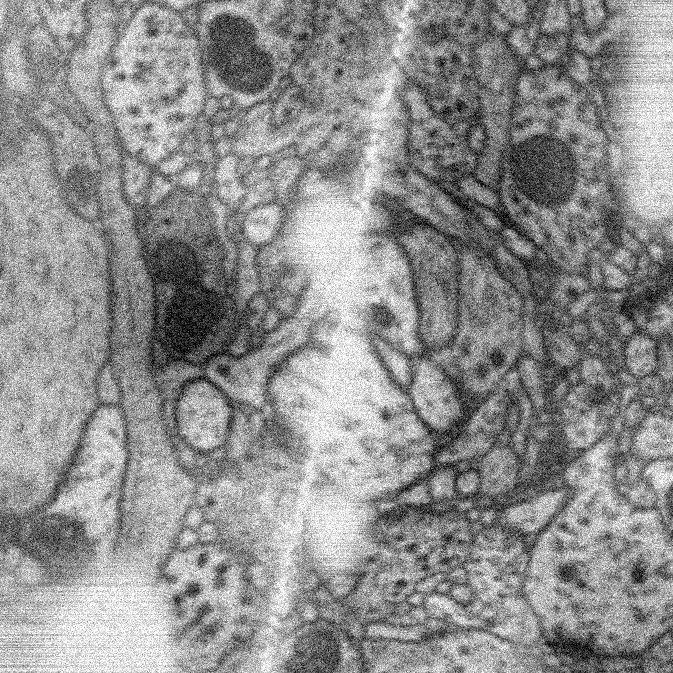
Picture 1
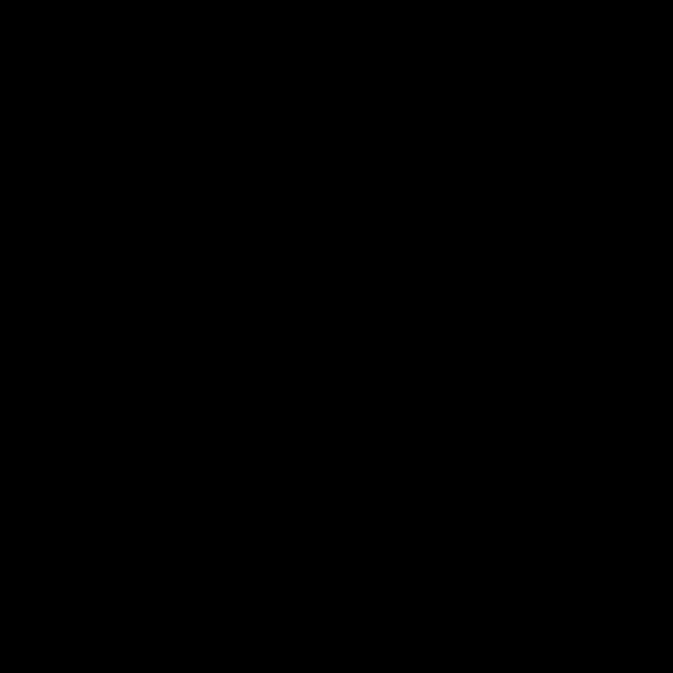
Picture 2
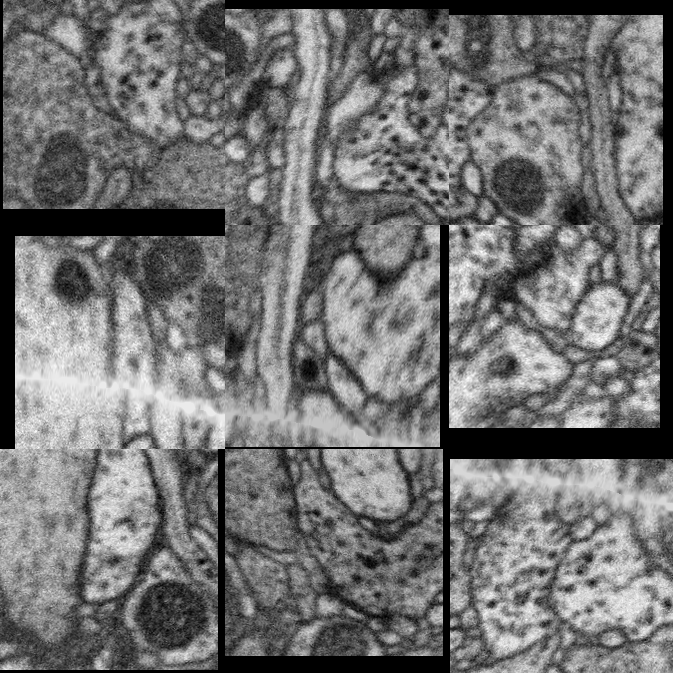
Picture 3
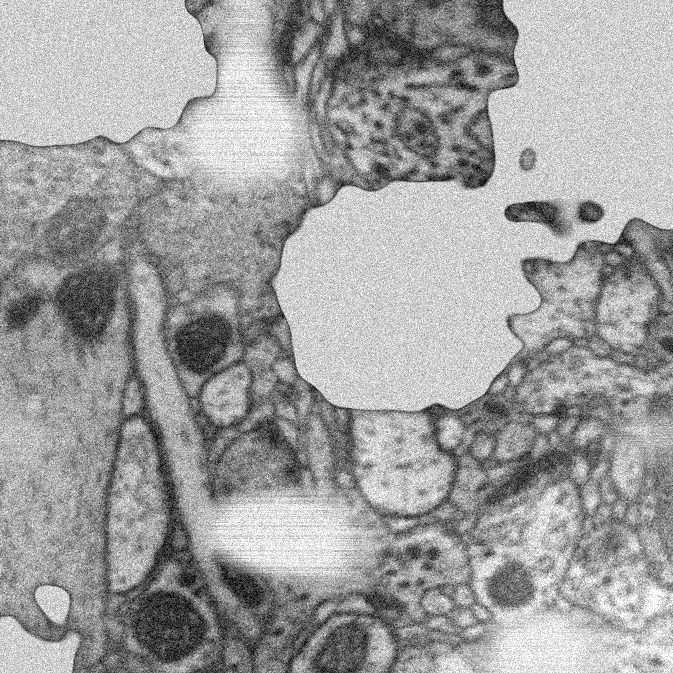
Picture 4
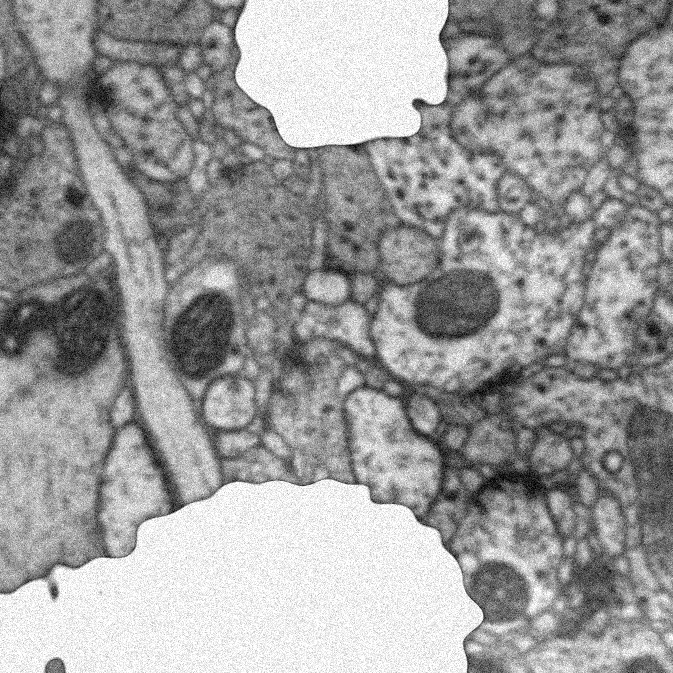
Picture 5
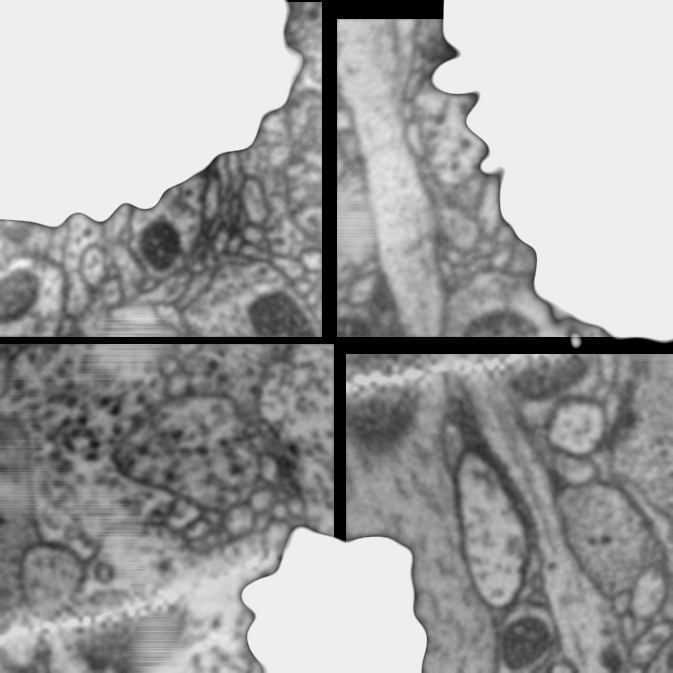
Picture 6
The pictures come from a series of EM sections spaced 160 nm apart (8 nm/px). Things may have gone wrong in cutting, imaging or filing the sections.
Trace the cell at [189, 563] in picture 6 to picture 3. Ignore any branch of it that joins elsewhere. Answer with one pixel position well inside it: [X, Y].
[461, 235]

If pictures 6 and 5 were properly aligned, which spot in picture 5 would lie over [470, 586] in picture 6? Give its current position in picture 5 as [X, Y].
[101, 550]

